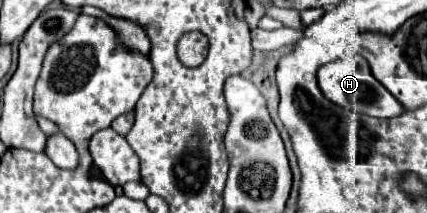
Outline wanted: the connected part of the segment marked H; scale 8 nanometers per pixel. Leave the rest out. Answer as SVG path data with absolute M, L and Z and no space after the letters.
M359 54L325 64L317 74L317 82L327 100L331 100L333 104L339 104L341 108L349 108L357 114L393 118L393 116L399 116L401 112L405 112L405 108L399 106L399 102L395 102L395 98L391 98L391 94L387 94L387 90L383 90L383 86L379 86L379 82L375 82L375 78L371 78L367 60L361 58Z

